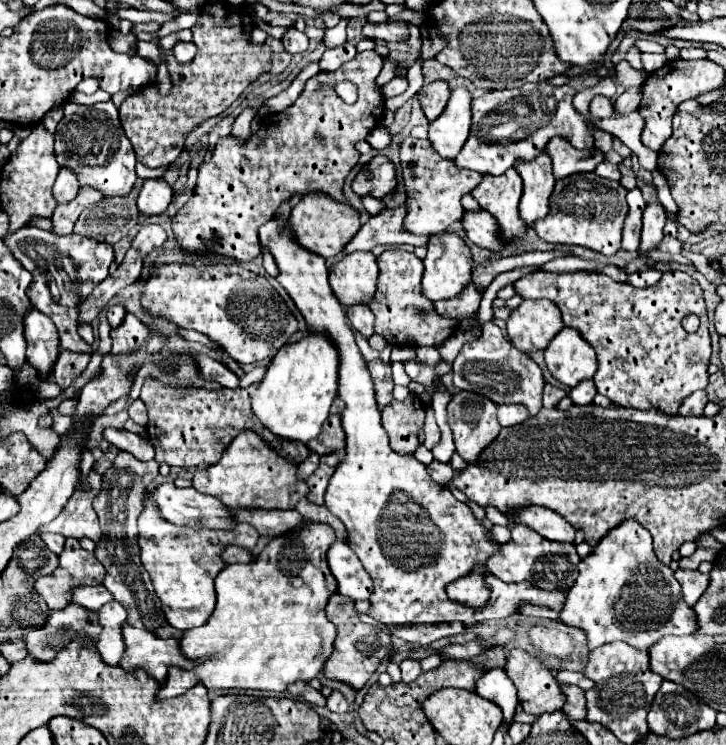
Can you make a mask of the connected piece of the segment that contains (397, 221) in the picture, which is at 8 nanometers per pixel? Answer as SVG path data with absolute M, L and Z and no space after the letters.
M405 205L397 209L383 209L381 213L373 215L361 231L351 239L351 243L345 247L345 253L353 251L371 251L375 245L401 245L410 244L414 247L427 247L430 240L429 236L416 236L407 233L403 229L403 213Z

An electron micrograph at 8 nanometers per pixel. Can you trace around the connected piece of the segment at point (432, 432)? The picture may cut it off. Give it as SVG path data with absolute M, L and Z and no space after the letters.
M427 409L427 423L425 423L425 441L423 441L423 445L431 451L439 443L439 439L441 439L441 431L439 431L439 427L435 423L433 409Z

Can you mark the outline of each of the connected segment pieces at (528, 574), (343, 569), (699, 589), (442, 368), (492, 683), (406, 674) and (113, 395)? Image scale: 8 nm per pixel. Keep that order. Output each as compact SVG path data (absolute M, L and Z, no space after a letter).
M513 527L511 539L487 559L487 571L505 583L529 581L531 585L541 587L545 591L567 591L573 587L579 575L579 561L581 557L577 555L573 543L549 541L535 535L535 531L525 531L525 527Z
M335 541L327 551L327 565L337 579L339 593L349 599L369 599L371 577L359 563L357 555L343 541Z
M677 575L677 581L681 583L681 587L683 587L683 597L685 597L685 601L687 601L689 605L695 605L695 603L697 603L699 595L705 591L705 587L707 587L707 583L709 583L709 581L683 579L683 575L681 575L681 577Z
M417 357L409 359L409 361L403 361L403 367L405 367L405 373L409 375L411 381L417 381L421 385L433 385L437 379L441 379L443 375L447 375L451 371L451 363L447 361L439 361L435 367L429 367L425 363L421 363Z
M489 669L479 681L477 681L477 693L483 699L491 699L497 703L503 711L503 723L511 725L515 717L515 709L519 705L515 685L511 679L507 679L503 669Z
M405 659L405 661L401 661L399 667L401 667L405 683L411 683L411 681L415 681L421 675L421 665L415 659Z
M131 313L125 317L125 321L119 325L119 329L113 329L113 331L111 331L111 339L113 339L113 349L111 349L109 355L103 357L103 373L101 373L97 379L89 381L89 383L83 387L83 391L81 391L77 409L75 409L75 413L73 413L75 429L85 429L85 427L89 427L97 417L103 415L105 407L107 407L111 401L115 401L115 399L127 395L129 389L131 389L131 383L129 383L129 379L127 379L127 373L129 373L129 369L133 367L133 363L137 363L139 359L143 359L143 357L147 357L147 355L159 353L161 347L165 345L165 339L163 339L163 337L159 337L157 333L151 333L151 331L149 331L135 315L131 315Z

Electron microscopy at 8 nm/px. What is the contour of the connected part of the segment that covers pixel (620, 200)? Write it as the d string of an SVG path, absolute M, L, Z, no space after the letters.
M575 173L555 183L549 199L549 215L535 221L533 229L543 241L561 245L583 245L603 255L615 255L621 249L621 229L627 215L625 187L619 181L603 179L595 173Z

